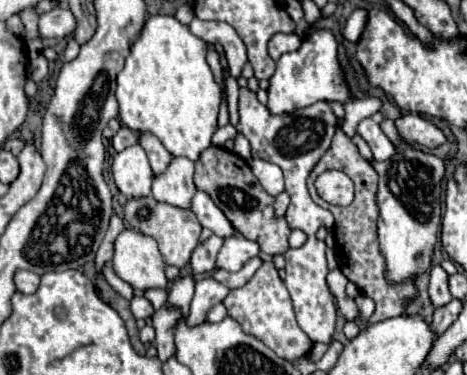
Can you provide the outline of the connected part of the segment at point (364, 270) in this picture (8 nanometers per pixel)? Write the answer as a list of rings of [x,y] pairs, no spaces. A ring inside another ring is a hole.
[[[337,130],[337,136],[333,138],[333,144],[329,148],[329,152],[325,152],[325,156],[319,160],[319,164],[313,168],[313,172],[309,174],[307,180],[309,192],[313,196],[313,200],[323,206],[329,208],[335,216],[335,242],[337,242],[337,262],[341,272],[353,282],[357,284],[359,292],[369,296],[375,302],[375,312],[369,318],[369,324],[393,318],[393,316],[401,316],[405,312],[407,302],[415,300],[419,296],[419,290],[415,286],[415,278],[409,278],[401,284],[391,284],[385,278],[385,258],[379,250],[379,242],[377,242],[377,216],[379,216],[379,208],[377,208],[377,172],[375,168],[359,154],[357,146],[343,134],[343,130]],[[325,170],[341,170],[345,172],[353,184],[355,184],[355,200],[349,206],[333,206],[327,204],[315,190],[315,178],[319,174],[323,174]]]

